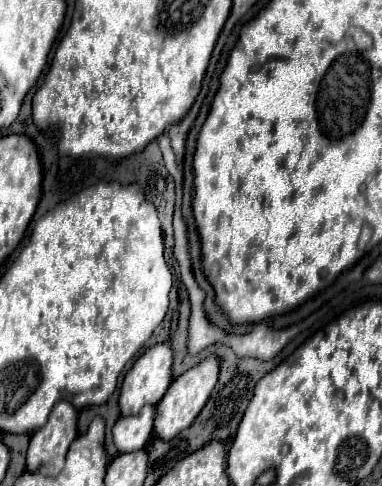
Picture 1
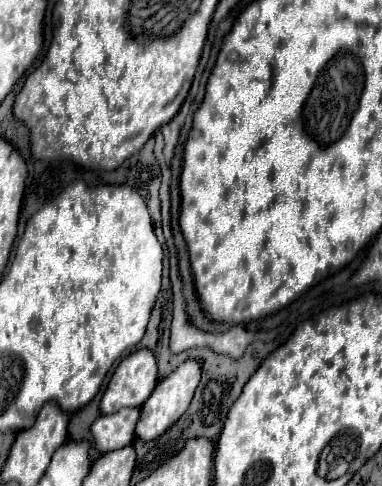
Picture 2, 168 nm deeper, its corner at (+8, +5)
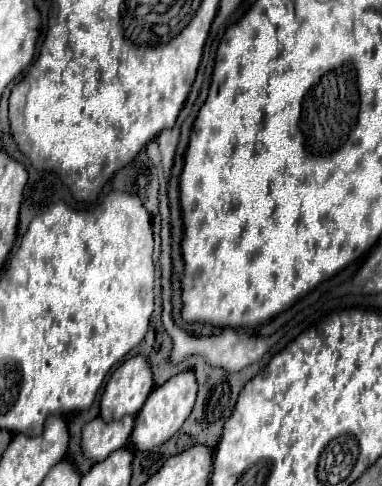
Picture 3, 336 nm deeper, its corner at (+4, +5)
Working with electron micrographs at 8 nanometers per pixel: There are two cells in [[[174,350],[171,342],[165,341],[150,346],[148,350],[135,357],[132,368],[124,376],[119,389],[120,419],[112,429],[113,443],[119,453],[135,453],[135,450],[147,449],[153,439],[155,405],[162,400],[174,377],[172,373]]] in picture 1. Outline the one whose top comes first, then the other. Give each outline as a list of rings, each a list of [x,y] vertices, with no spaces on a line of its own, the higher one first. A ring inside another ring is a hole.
[[[165,341],[150,346],[148,350],[139,353],[135,357],[132,368],[124,376],[124,381],[119,389],[119,408],[121,417],[132,416],[138,414],[143,406],[157,405],[164,394],[168,391],[168,387],[172,383],[174,377],[172,373],[174,362],[174,350],[171,342]]]
[[[155,405],[143,406],[136,415],[120,417],[112,429],[113,443],[119,453],[147,449],[153,439]]]

